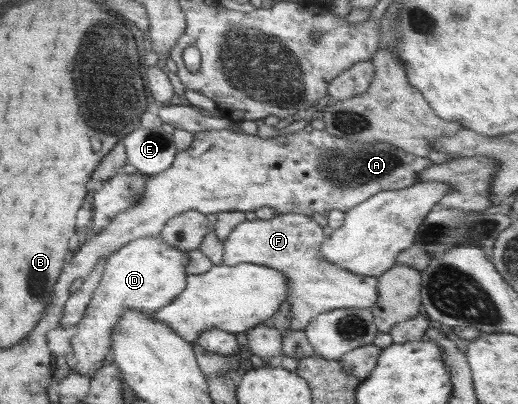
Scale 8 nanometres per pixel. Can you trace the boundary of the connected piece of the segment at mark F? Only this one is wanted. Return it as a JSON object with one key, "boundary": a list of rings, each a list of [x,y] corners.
{"boundary":[[[286,213],[270,220],[252,220],[240,224],[223,242],[222,264],[240,263],[268,265],[280,269],[288,277],[291,322],[287,332],[301,331],[320,313],[336,308],[372,309],[380,300],[377,276],[360,275],[320,259],[320,248],[327,236],[313,218],[304,214]]]}

